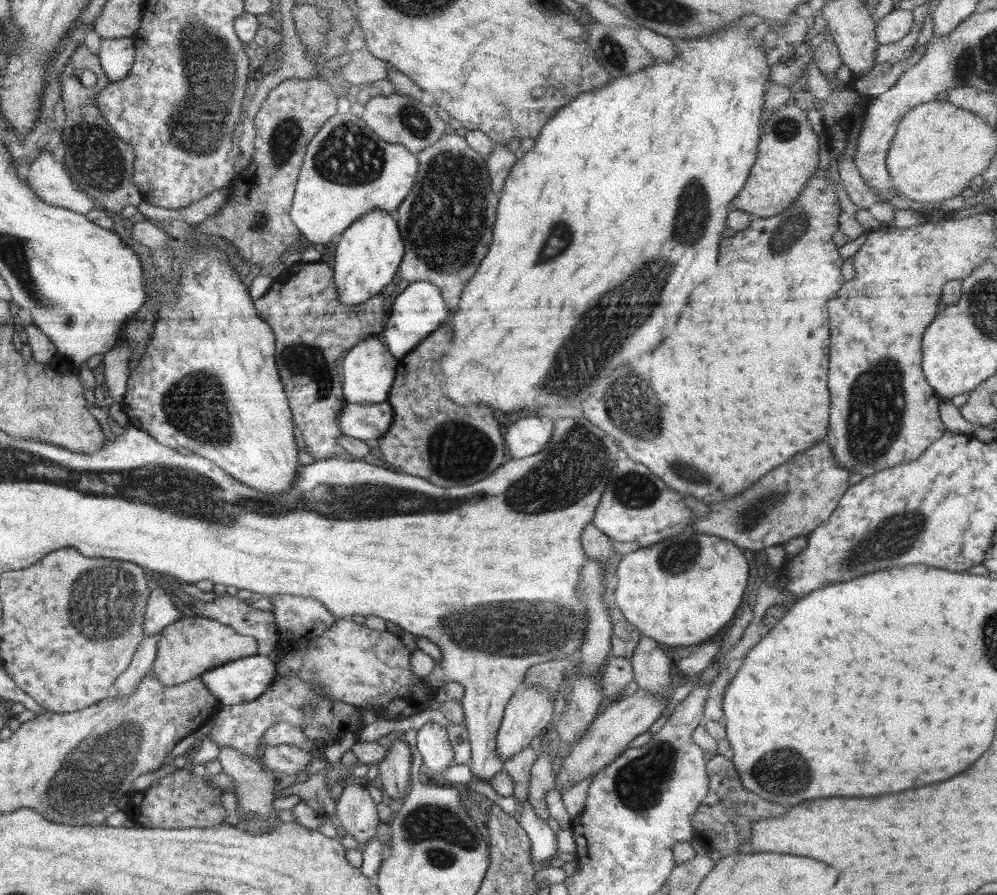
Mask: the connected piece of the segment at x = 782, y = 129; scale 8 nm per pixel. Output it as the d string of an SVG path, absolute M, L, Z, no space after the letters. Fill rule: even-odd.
M784 105L767 114L763 120L755 163L742 190L734 198L734 206L754 217L776 216L801 195L818 166L818 136L806 119L806 111Z

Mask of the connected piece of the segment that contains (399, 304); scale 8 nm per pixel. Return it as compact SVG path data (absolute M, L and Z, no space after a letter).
M426 282L406 283L400 288L399 296L392 304L382 332L384 338L381 340L398 360L402 360L420 340L426 339L430 332L448 323L451 314L438 287Z

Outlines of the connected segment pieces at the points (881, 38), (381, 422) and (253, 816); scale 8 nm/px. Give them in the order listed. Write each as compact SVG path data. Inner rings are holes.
M894 8L890 13L877 21L878 44L892 44L898 42L913 27L911 10Z
M387 401L368 406L347 403L337 414L341 434L363 441L379 439L391 426L392 419L392 407Z
M219 748L218 763L222 765L224 774L228 774L234 780L233 793L238 799L240 819L245 826L256 835L260 835L270 828L268 816L274 812L272 805L274 797L275 777L272 771L264 768L259 761L252 760L234 748Z

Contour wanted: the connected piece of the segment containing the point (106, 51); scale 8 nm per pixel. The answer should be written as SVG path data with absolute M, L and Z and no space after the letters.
M135 37L102 39L98 55L106 77L111 82L118 82L126 77L132 69L135 53Z

